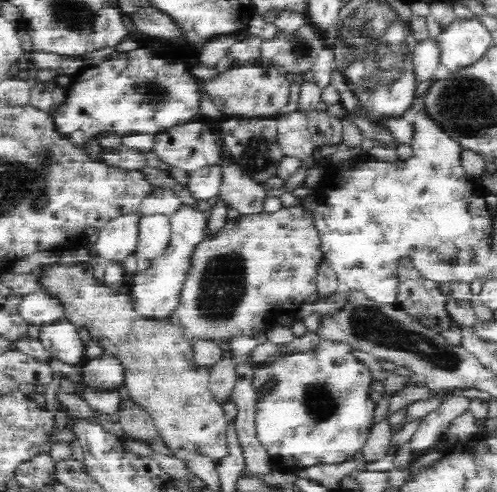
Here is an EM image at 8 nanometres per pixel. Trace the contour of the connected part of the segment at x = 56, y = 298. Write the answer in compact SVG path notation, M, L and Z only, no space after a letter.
M48 289L32 291L24 295L19 312L28 324L48 324L66 317L67 307L58 293Z

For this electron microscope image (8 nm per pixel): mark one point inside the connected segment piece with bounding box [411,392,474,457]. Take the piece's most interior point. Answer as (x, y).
(431, 429)

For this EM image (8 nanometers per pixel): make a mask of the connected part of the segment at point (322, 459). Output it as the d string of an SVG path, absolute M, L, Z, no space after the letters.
M319 338L310 348L299 350L287 355L282 355L281 358L276 358L273 362L256 366L254 370L253 385L257 393L257 404L255 414L255 431L257 439L264 447L264 450L271 458L279 459L283 468L300 469L316 466L319 464L332 464L346 460L354 450L361 449L364 446L364 441L369 435L370 429L375 426L372 422L376 403L370 398L370 390L372 390L372 382L374 382L374 373L368 368L364 362L360 362L354 356L354 347L348 342L336 341L336 339Z

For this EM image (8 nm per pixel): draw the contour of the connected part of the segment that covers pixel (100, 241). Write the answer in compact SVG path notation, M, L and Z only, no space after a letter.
M140 213L128 214L108 222L98 232L96 242L88 247L92 256L124 267L126 258L136 251L139 218Z

